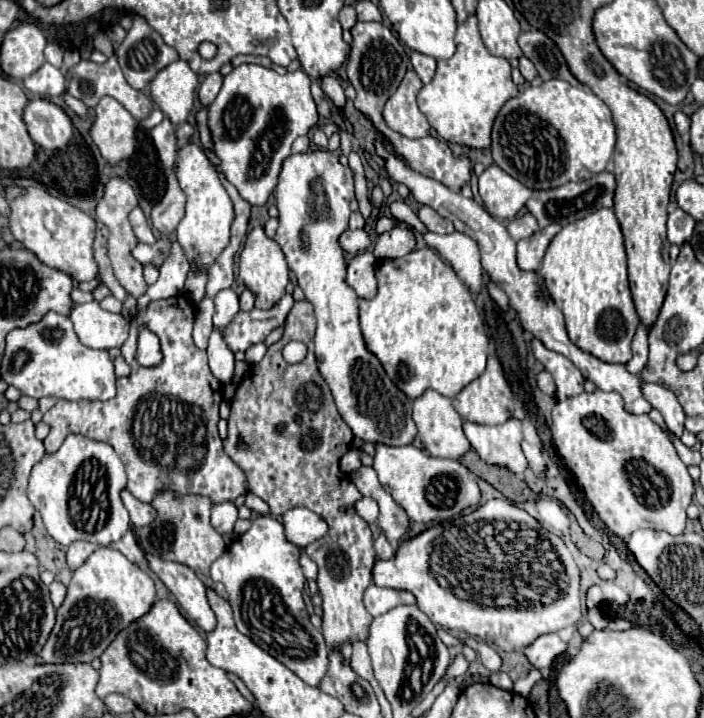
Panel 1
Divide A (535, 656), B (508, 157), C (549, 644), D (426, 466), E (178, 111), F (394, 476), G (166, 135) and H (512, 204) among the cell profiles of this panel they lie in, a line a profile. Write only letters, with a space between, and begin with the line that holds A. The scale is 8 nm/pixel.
A C
B
D F
E
G
H

